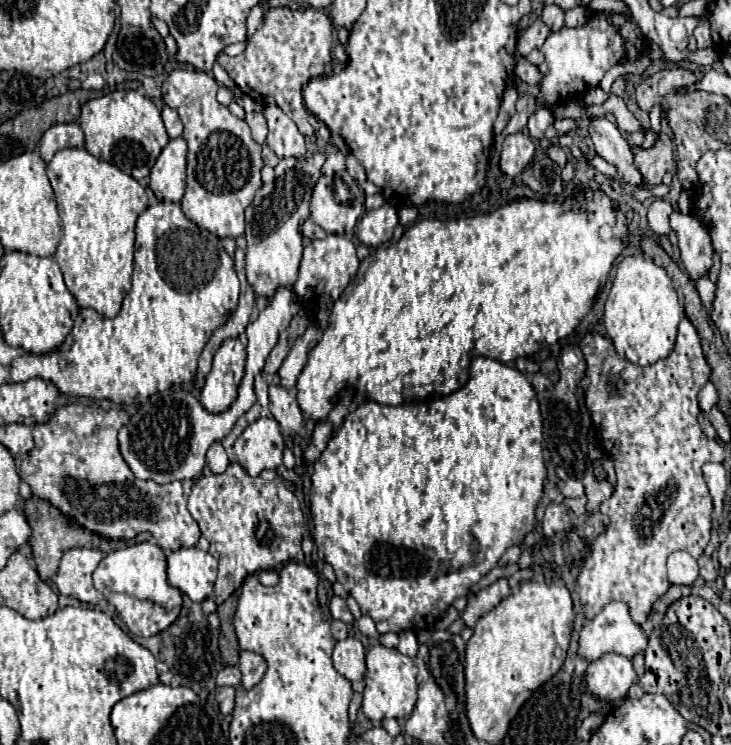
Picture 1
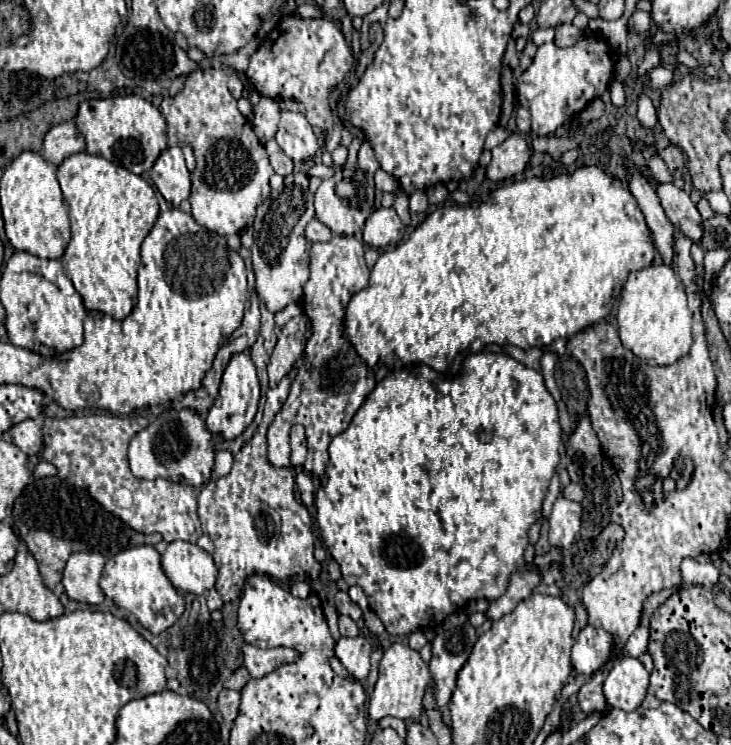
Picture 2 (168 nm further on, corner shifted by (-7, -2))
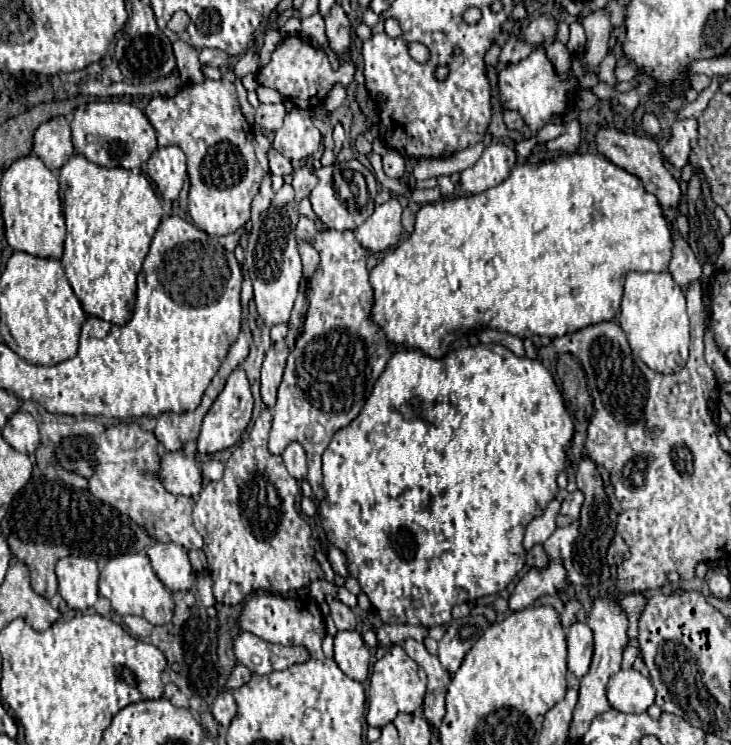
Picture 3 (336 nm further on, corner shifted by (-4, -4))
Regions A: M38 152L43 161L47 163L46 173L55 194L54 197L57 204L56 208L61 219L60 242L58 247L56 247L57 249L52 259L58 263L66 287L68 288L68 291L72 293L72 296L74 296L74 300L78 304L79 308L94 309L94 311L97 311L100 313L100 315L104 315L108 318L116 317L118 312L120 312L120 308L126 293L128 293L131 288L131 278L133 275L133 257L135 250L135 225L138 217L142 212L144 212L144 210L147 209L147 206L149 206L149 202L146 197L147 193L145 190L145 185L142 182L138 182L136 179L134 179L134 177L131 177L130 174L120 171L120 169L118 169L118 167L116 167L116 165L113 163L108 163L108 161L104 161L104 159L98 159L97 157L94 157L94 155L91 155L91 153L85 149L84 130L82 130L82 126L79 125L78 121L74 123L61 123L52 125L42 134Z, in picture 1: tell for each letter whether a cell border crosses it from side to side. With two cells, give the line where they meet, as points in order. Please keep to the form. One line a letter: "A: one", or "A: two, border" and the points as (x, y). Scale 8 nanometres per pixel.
A: two, border (84, 148), (62, 148), (53, 155), (47, 164)

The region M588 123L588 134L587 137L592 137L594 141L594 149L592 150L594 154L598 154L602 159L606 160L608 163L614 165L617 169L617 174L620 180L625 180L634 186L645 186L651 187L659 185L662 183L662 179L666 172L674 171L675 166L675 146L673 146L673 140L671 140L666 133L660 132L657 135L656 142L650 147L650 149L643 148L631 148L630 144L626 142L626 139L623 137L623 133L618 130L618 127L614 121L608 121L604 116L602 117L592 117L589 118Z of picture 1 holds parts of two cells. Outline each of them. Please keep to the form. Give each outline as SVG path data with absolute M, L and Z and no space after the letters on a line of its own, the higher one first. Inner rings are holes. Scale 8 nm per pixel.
M604 116L589 118L587 137L594 141L594 154L614 165L620 180L642 186L643 177L634 164L634 149L626 142L614 121Z
M660 132L650 149L635 148L634 152L634 164L639 169L645 186L659 185L666 172L674 171L675 146L666 133Z

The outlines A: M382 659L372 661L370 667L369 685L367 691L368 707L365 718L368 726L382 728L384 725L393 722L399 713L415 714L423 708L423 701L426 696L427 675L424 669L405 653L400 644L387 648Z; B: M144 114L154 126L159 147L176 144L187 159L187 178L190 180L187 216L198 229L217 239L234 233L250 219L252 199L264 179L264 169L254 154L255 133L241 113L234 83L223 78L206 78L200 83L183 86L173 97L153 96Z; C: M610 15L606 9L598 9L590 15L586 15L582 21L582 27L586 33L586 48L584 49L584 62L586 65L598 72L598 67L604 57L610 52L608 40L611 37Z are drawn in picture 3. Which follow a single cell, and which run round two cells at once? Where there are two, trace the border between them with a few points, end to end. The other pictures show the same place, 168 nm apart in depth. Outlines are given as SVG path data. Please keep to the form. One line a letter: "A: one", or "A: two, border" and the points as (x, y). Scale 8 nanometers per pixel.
A: one
B: one
C: one

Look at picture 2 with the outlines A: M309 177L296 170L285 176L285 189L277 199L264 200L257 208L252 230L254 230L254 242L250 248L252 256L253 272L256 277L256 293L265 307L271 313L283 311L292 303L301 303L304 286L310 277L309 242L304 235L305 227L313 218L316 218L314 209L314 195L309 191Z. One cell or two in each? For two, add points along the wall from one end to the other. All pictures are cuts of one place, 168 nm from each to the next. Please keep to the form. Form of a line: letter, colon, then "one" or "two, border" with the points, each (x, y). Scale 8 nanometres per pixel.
A: one

